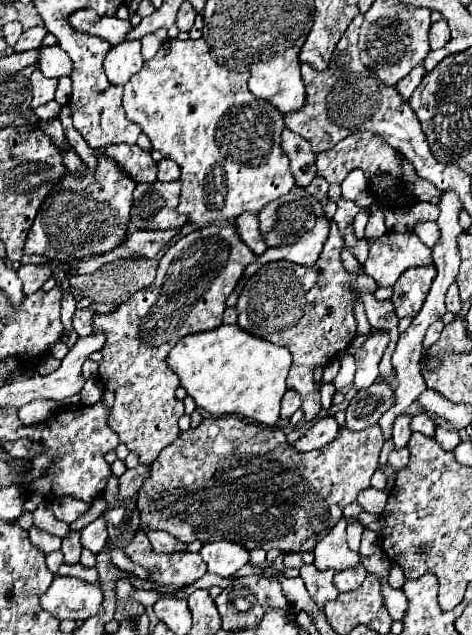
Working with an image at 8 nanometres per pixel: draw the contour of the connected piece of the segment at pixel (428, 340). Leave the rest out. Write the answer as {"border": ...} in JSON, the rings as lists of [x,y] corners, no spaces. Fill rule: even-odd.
{"border":[[[441,319],[435,321],[435,323],[431,323],[429,329],[427,329],[427,335],[425,335],[425,343],[423,343],[423,347],[431,347],[433,341],[439,339],[441,331],[443,331],[443,321],[441,321]]]}

